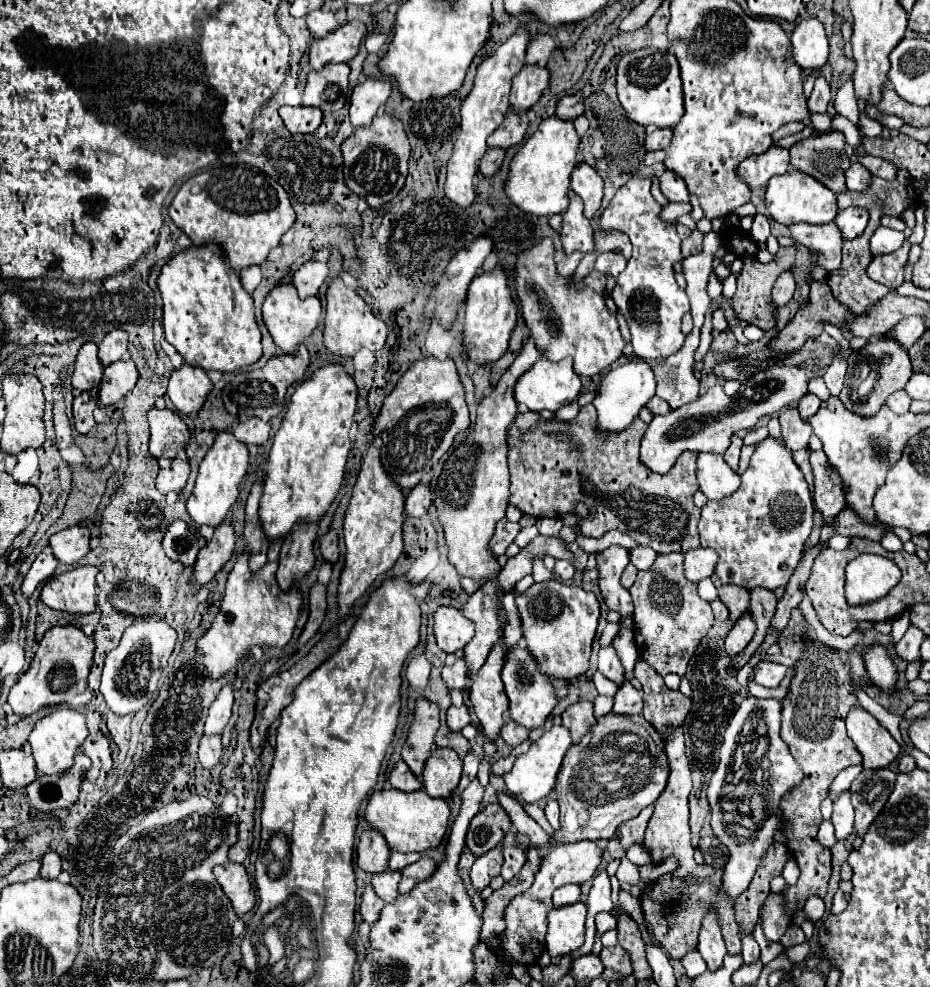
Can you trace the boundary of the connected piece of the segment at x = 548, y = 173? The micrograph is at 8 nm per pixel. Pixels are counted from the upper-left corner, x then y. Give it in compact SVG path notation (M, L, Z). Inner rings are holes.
M558 116L542 120L538 130L524 142L524 146L510 162L504 192L512 200L512 204L534 216L562 214L568 208L566 192L570 186L570 174L578 164L578 142L580 136L576 134L570 120L560 120Z

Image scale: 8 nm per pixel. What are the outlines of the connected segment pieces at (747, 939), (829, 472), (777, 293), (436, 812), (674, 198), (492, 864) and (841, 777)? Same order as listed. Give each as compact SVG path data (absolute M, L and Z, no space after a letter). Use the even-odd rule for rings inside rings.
M752 934L744 936L744 938L742 938L742 958L744 958L744 964L756 962L758 956L760 956L760 948L758 948L754 936L752 936Z
M822 450L810 454L810 464L814 470L814 508L822 514L824 524L830 524L846 504L844 484L840 482L840 474L828 466Z
M792 272L780 274L780 278L776 280L776 284L774 284L774 288L772 288L772 306L774 306L774 308L786 306L786 304L792 300L794 290L796 290L796 284L794 284Z
M380 790L374 792L368 808L366 820L372 828L380 830L390 846L396 852L426 852L440 846L450 818L450 806L442 798L432 798L424 790L402 792L402 790Z
M664 170L664 174L660 176L660 188L670 202L688 202L688 188L676 172Z
M496 846L496 848L492 848L486 854L476 858L476 862L470 868L470 882L472 882L472 886L476 888L478 894L488 886L492 876L500 874L500 866L502 866L500 846Z
M858 764L858 766L850 766L850 768L846 768L846 770L842 770L838 776L836 776L836 780L832 782L832 792L830 792L830 798L834 800L840 792L844 792L844 790L848 790L850 788L850 784L860 776L860 772L862 772L864 768Z

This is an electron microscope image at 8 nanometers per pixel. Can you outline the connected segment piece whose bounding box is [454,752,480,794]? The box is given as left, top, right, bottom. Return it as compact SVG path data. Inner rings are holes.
M470 752L470 754L466 754L466 758L464 758L464 770L462 770L462 778L460 778L460 784L456 786L456 794L462 794L462 790L468 786L468 782L472 780L472 778L476 778L476 772L478 772L478 758L474 756L474 752Z

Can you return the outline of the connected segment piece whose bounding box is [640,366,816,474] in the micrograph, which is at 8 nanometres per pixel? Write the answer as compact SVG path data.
M774 366L766 372L756 374L754 378L742 382L738 392L734 396L726 396L722 386L716 384L708 388L706 394L700 396L700 400L692 404L684 404L676 410L670 410L664 416L656 416L642 440L640 446L640 460L650 470L658 474L666 474L676 458L684 450L700 450L700 452L714 452L724 454L726 446L730 444L730 436L738 430L750 430L756 426L756 422L762 416L774 416L786 410L788 406L796 406L800 398L808 392L808 380L816 376L810 368L800 366Z

